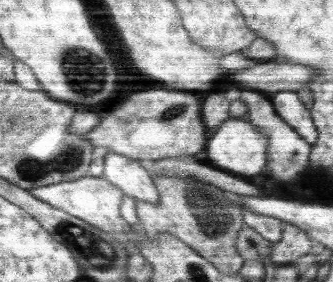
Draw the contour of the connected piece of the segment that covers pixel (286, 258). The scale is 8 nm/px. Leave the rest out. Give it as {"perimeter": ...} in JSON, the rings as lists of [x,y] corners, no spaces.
{"perimeter":[[[285,225],[283,229],[284,234],[281,235],[279,242],[274,243],[270,254],[275,266],[289,265],[295,258],[305,256],[315,244],[305,230],[290,225]]]}

